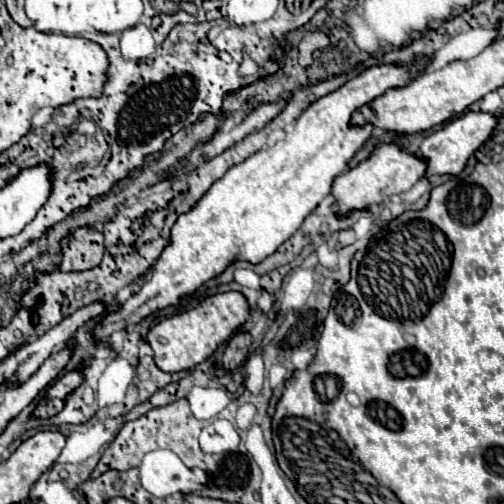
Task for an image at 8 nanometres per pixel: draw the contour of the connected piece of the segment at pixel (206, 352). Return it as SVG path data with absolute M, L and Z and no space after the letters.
M230 291L210 295L196 307L166 317L158 325L154 325L146 335L146 341L154 351L154 363L162 371L170 373L192 369L194 365L206 361L218 349L218 345L226 343L242 327L242 323L248 319L248 311L250 307L244 295L238 291Z

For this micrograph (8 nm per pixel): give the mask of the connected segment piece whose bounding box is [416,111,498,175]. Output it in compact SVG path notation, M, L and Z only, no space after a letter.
M468 111L468 113L448 121L440 131L432 131L424 139L420 149L416 151L416 155L420 155L422 159L428 159L426 175L434 175L434 173L438 173L438 175L444 175L444 173L458 175L458 173L462 173L464 167L466 167L466 161L470 159L470 155L490 139L496 125L498 125L496 115L484 113L484 111Z

